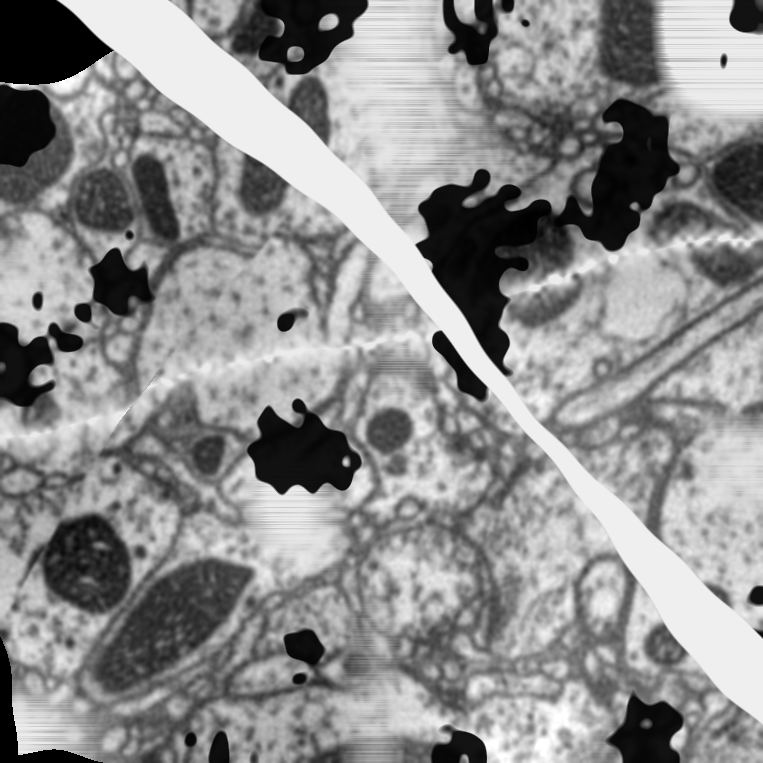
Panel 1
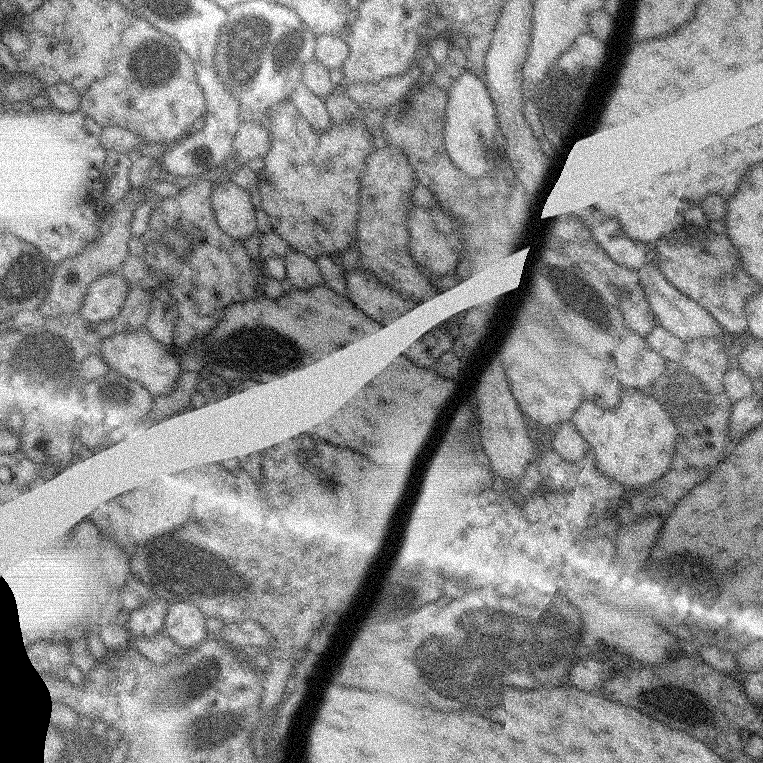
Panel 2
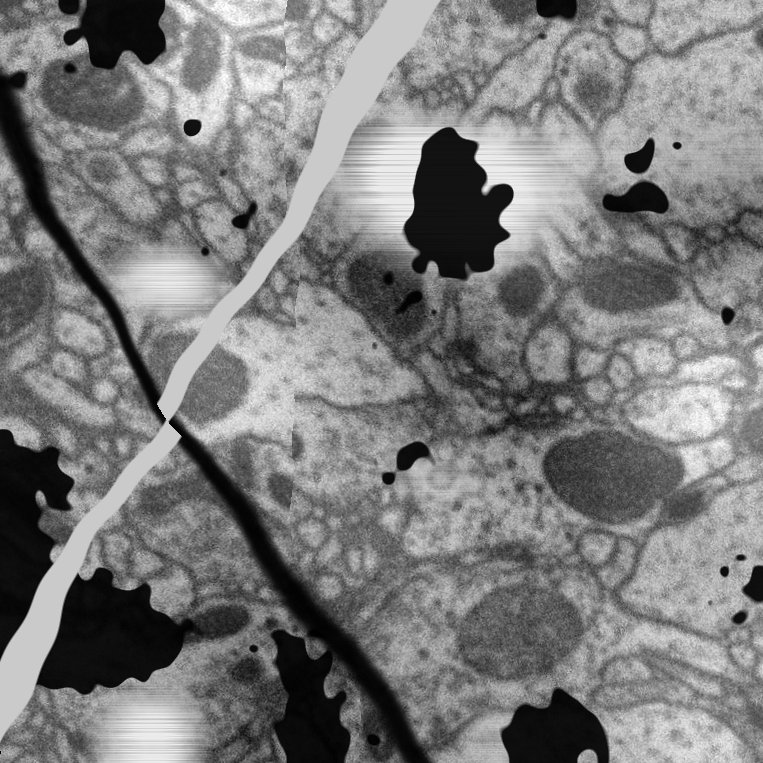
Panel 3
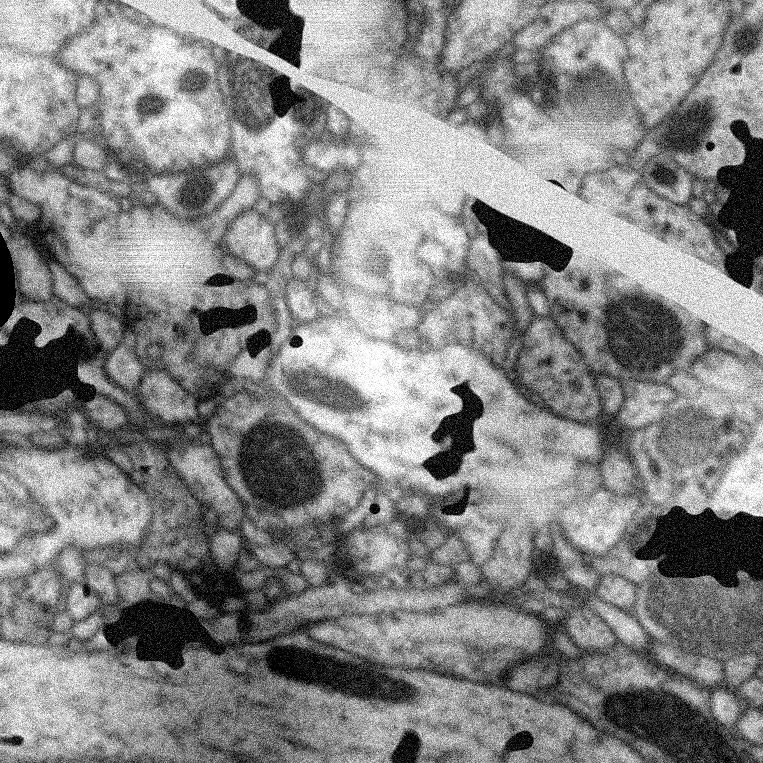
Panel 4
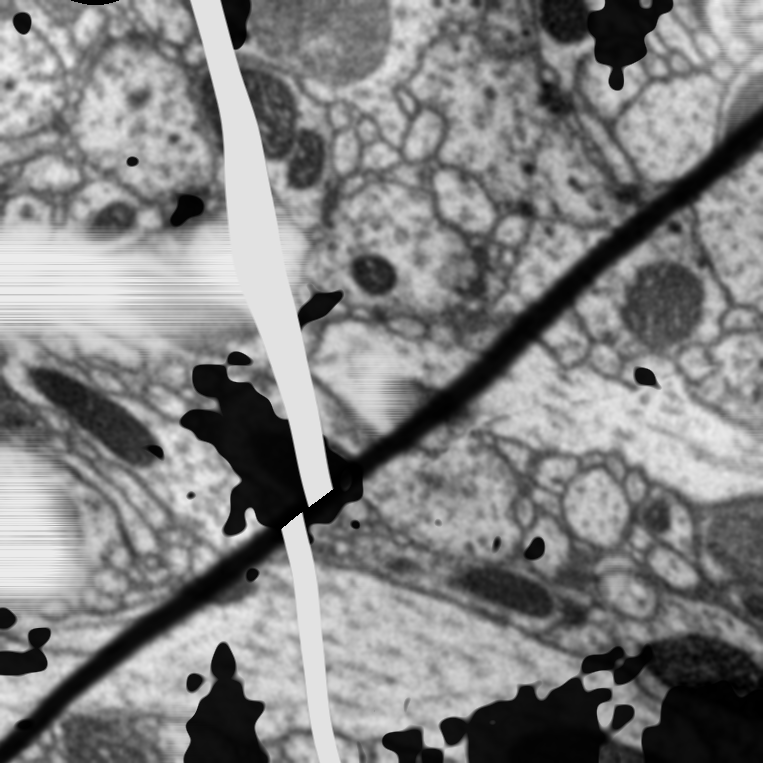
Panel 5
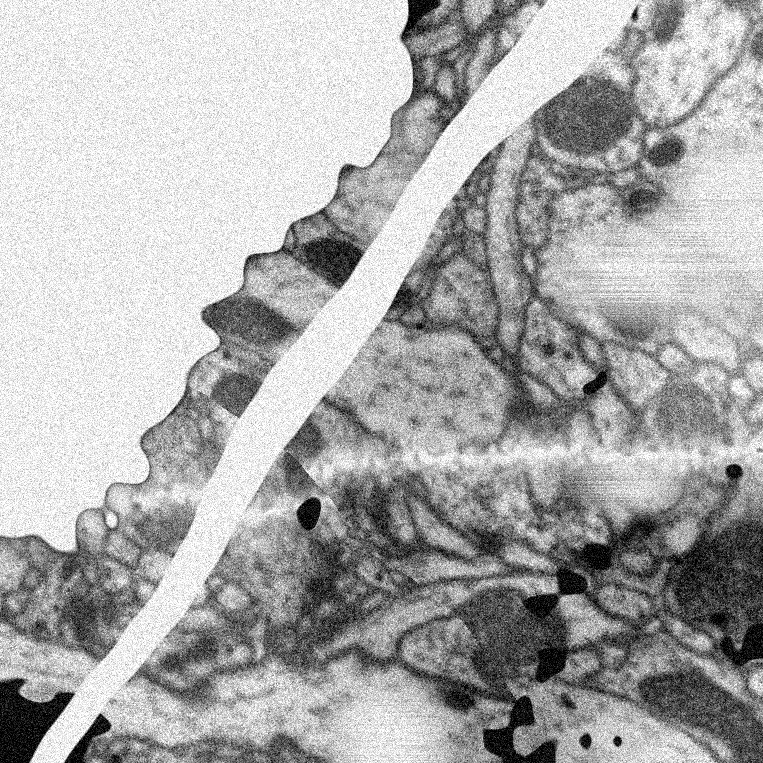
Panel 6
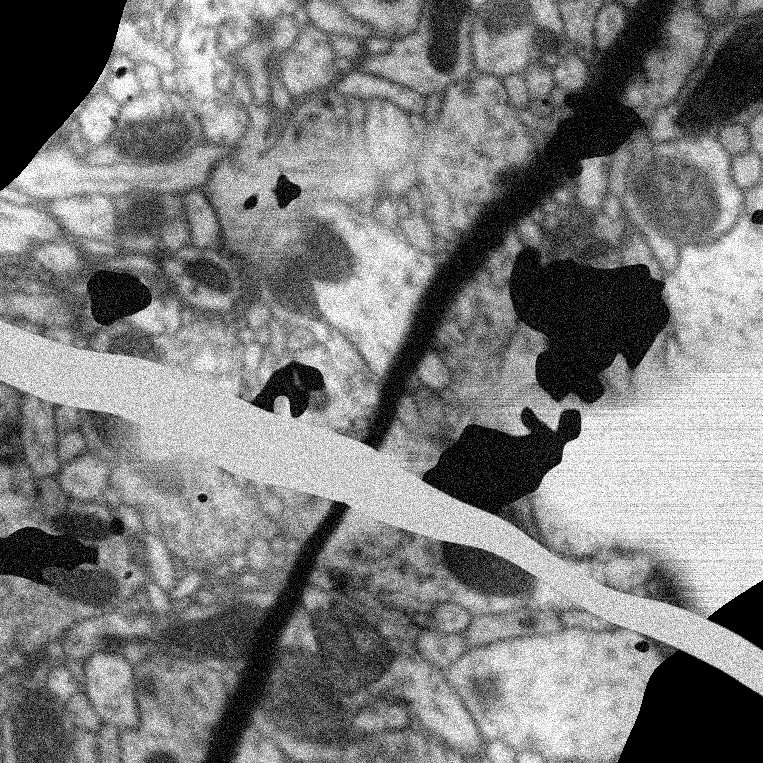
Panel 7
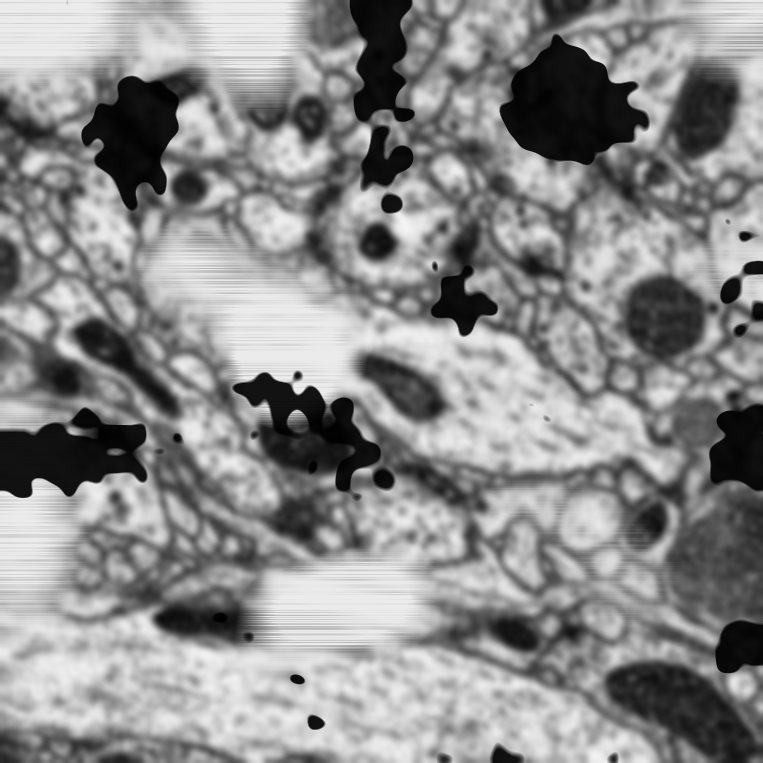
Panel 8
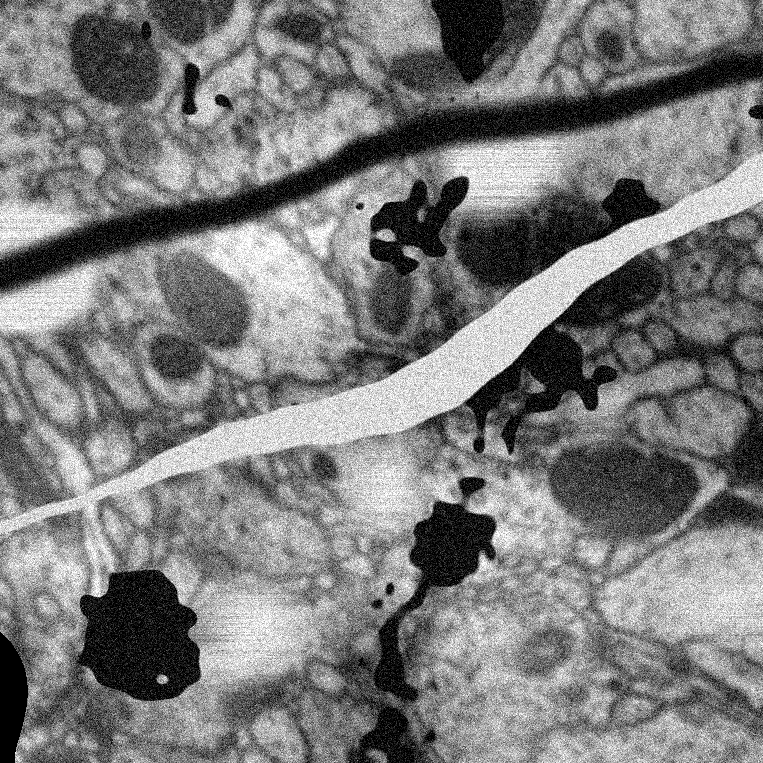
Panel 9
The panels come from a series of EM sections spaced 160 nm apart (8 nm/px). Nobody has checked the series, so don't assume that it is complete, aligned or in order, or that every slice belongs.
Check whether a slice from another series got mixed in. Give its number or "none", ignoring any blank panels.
1

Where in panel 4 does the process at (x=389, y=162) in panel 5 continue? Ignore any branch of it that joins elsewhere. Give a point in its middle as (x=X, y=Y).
(x=323, y=157)

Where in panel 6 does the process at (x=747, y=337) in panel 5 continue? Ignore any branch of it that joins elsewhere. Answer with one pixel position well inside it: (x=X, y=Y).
(x=700, y=337)

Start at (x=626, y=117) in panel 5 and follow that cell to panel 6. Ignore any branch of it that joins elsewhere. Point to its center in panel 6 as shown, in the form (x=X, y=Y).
(x=699, y=36)

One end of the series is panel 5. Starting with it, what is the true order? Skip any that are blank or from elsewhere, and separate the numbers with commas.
5, 8, 4, 6, 2, 7, 3, 9

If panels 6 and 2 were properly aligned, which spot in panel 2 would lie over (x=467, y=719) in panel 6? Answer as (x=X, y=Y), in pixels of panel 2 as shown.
(x=415, y=717)

